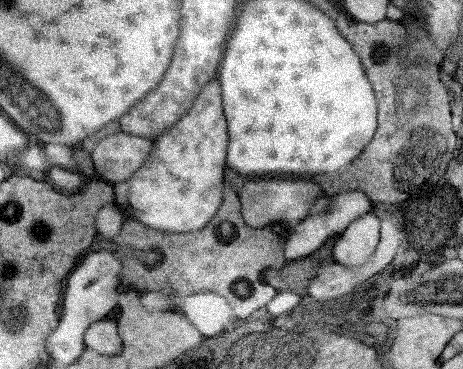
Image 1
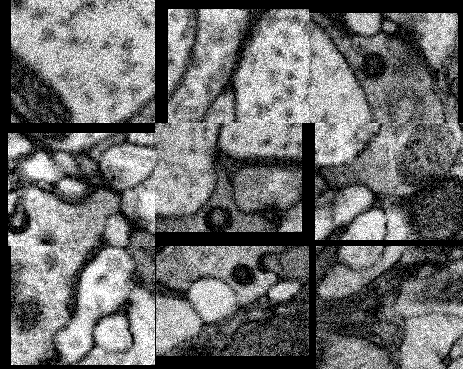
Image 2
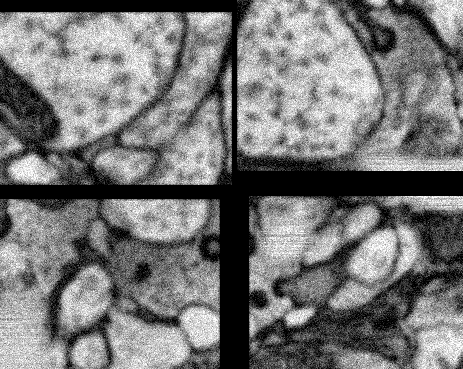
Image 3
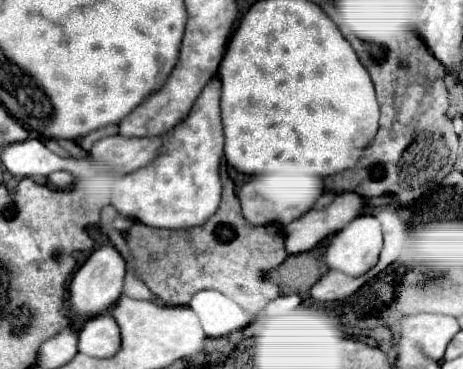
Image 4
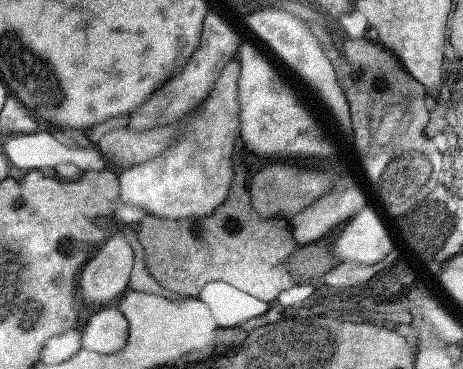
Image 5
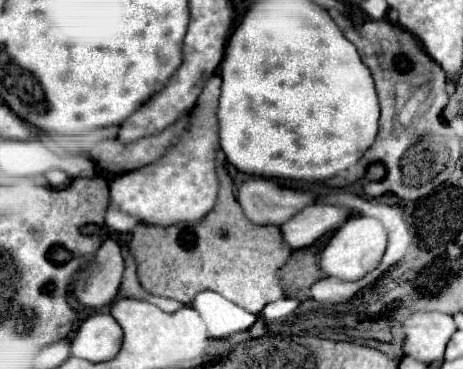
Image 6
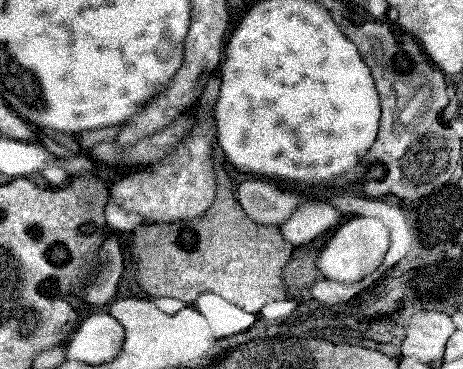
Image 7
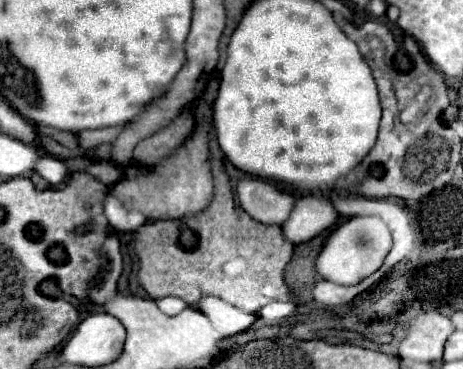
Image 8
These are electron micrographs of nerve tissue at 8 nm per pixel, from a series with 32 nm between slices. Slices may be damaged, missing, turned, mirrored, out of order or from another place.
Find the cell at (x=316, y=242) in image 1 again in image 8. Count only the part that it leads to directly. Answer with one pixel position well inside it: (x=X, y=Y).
(x=297, y=104)

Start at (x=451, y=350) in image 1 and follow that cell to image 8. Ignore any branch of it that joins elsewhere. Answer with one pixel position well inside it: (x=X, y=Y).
(x=462, y=342)

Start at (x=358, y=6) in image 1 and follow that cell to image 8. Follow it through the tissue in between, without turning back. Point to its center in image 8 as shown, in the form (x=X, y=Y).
(x=378, y=6)

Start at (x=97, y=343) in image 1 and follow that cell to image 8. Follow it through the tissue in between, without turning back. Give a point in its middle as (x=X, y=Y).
(x=100, y=338)

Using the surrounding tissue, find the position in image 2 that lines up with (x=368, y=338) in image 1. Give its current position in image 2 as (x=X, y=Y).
(x=375, y=337)

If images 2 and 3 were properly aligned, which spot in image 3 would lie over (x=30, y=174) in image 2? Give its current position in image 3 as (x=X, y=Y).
(x=23, y=176)

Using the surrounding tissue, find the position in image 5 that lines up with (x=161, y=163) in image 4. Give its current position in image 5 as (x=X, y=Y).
(x=171, y=154)

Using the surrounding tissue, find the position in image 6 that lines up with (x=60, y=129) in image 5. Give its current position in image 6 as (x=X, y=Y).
(x=51, y=137)

